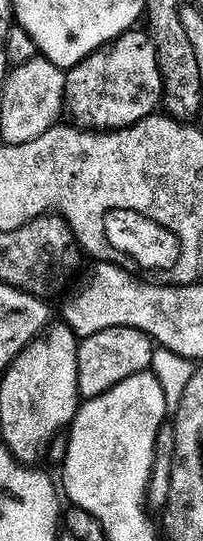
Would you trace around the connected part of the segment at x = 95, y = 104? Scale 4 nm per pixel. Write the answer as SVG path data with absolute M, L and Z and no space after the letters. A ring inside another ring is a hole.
M133 29L125 33L125 35L119 35L119 37L115 39L113 43L108 43L104 47L99 47L94 54L86 56L82 62L67 72L67 79L65 81L64 105L66 108L67 118L72 118L69 120L71 120L75 126L93 133L107 133L109 131L120 131L123 129L123 127L133 127L133 125L138 121L149 119L149 117L152 115L157 114L163 97L164 82L162 81L162 73L160 72L160 66L158 65L158 53L156 52L154 41L152 40L151 35L148 34L147 30Z

